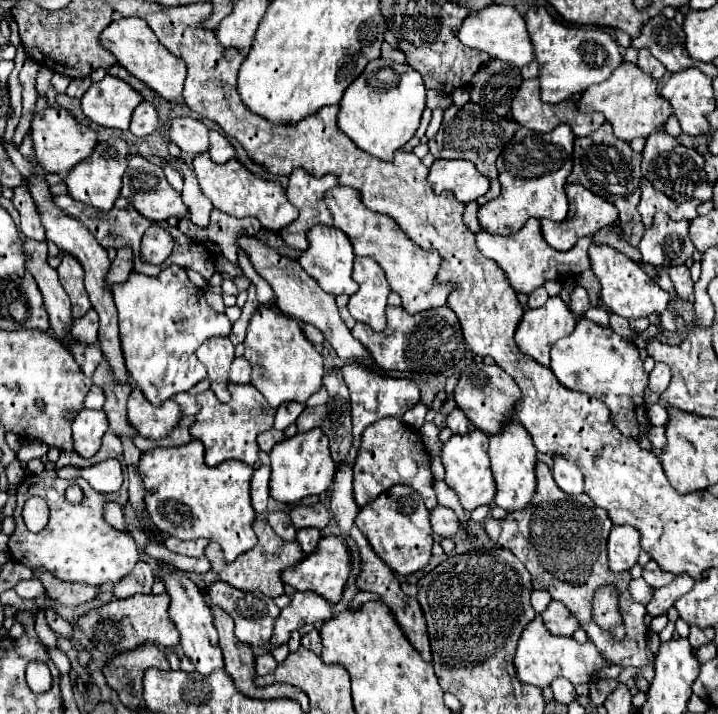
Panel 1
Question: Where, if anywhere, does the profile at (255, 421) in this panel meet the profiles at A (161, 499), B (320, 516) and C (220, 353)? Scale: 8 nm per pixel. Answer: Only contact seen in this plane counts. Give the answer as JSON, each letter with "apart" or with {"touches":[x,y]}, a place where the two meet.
{"A":{"touches":[223,461]},"B":"apart","C":{"touches":[218,398]}}

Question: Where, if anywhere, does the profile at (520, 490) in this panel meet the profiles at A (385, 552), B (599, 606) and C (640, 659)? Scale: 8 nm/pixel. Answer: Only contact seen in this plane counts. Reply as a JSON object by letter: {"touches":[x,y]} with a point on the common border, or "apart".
{"A":"apart","B":"apart","C":{"touches":[532,494]}}

